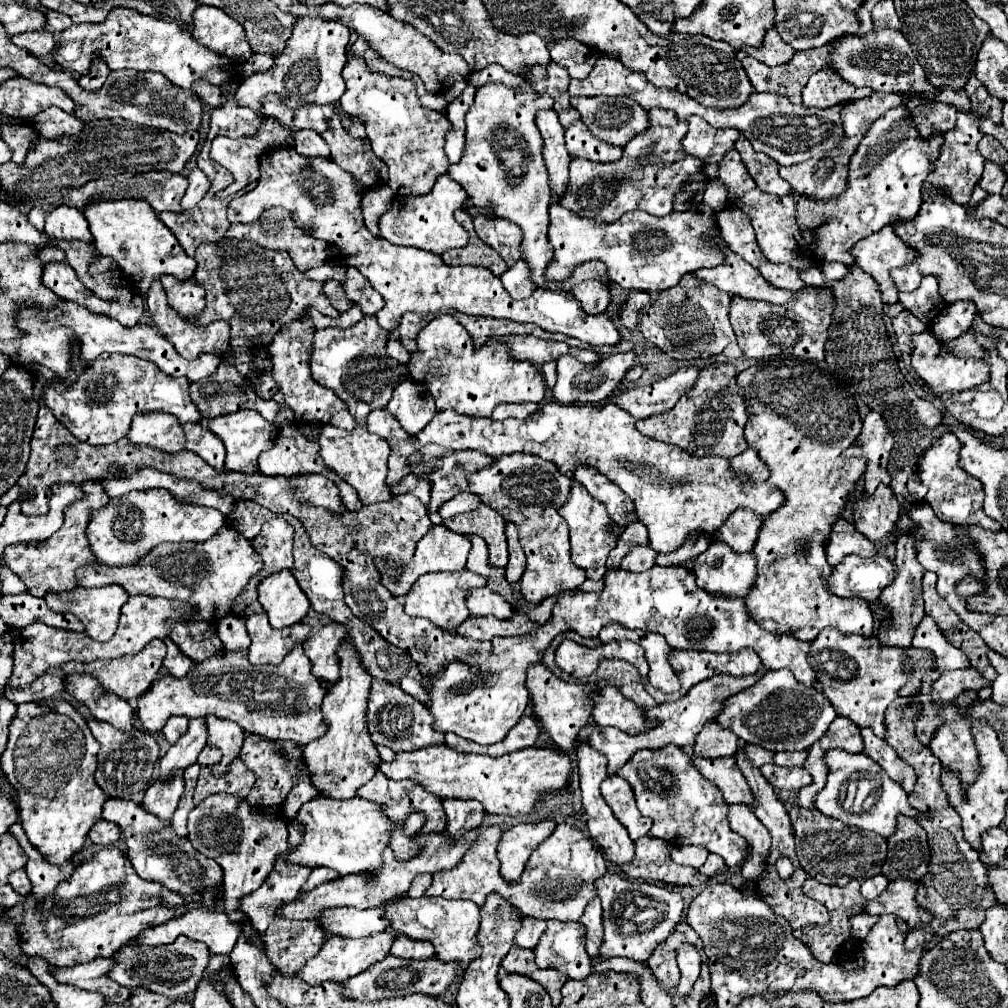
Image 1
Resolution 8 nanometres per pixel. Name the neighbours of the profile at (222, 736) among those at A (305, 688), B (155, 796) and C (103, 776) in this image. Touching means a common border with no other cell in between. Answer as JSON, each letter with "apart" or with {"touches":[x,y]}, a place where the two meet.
{"A":{"touches":[227,719]},"B":"apart","C":"apart"}

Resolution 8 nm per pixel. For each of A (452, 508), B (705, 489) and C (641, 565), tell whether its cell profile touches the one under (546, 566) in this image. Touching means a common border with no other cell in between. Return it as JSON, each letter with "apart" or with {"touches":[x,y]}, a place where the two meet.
{"A":{"touches":[477,495]},"B":{"touches":[538,458]},"C":"apart"}

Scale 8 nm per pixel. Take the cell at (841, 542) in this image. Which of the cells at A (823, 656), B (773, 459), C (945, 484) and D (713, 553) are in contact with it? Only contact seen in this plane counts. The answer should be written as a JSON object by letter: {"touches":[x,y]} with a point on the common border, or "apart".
{"A":"apart","B":{"touches":[827,543]},"C":"apart","D":"apart"}

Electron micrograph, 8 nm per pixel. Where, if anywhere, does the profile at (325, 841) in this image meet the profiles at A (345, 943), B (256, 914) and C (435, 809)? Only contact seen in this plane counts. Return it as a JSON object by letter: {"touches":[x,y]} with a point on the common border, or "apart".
{"A":"apart","B":{"touches":[295,863]},"C":{"touches":[381,806]}}

